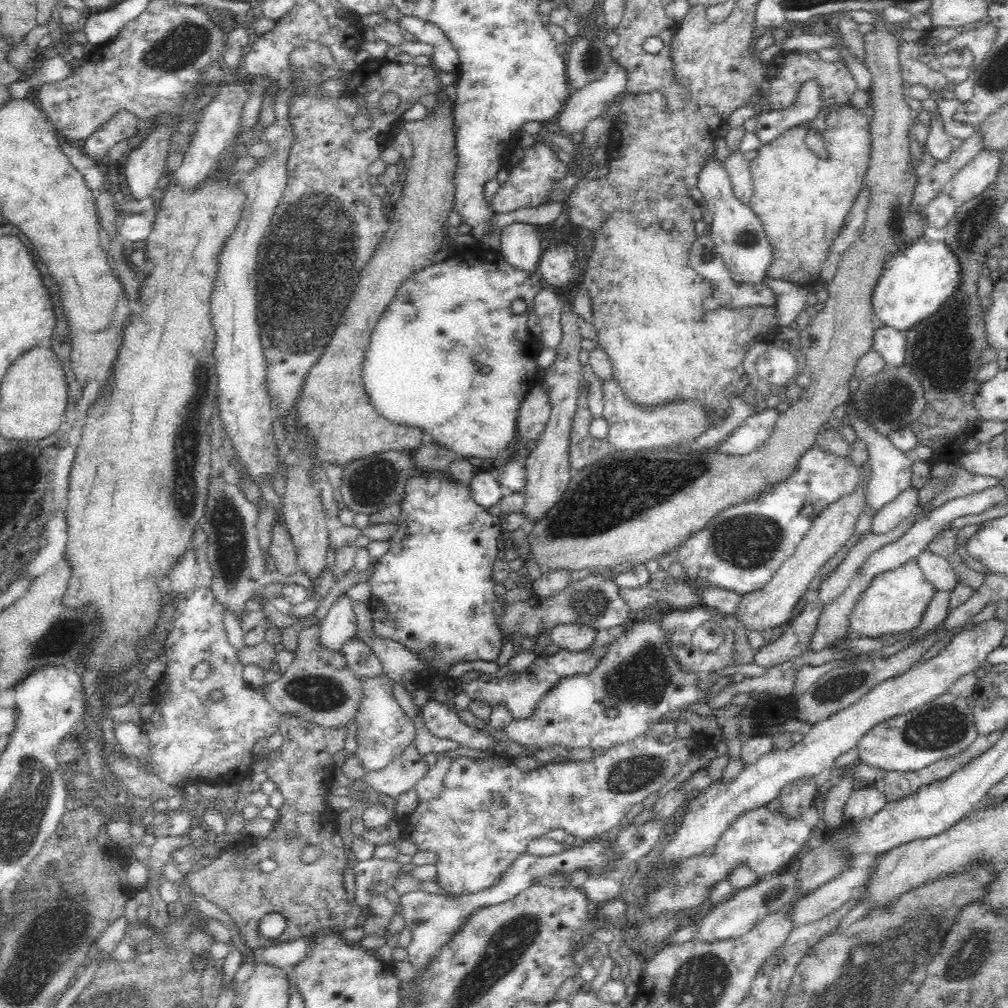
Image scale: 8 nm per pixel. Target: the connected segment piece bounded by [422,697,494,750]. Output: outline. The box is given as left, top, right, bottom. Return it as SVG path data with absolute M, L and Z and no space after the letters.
M432 697L424 704L422 721L436 738L453 740L460 747L486 750L494 744L492 736L472 728L452 708Z

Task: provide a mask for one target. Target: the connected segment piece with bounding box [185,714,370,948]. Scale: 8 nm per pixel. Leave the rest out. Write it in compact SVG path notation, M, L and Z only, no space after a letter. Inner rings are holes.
M281 715L279 732L283 743L273 752L267 764L267 778L273 781L284 797L284 806L279 809L280 820L275 822L272 833L260 839L256 850L247 850L247 868L236 874L233 858L228 850L220 857L212 858L210 864L200 870L185 875L185 882L193 894L201 894L206 900L228 912L238 927L239 935L248 947L285 943L298 937L306 937L319 930L343 932L346 929L363 927L370 916L370 908L358 906L354 900L348 900L342 877L348 860L344 850L335 848L331 842L332 828L336 830L336 816L324 816L328 812L328 795L334 783L334 754L344 748L348 732L324 728L312 722L304 722L294 715ZM304 846L320 846L323 860L316 865L300 862L300 850ZM264 859L276 862L276 869L268 874L260 870L259 863ZM279 912L286 920L286 928L276 941L262 934L258 924L265 914Z

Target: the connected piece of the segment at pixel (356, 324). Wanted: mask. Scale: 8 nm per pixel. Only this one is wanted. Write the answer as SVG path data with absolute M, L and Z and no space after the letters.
M440 81L441 88L437 92L438 106L432 112L428 112L422 120L400 123L400 128L408 133L413 146L413 155L410 157L410 166L406 172L402 195L394 206L394 216L388 222L389 227L382 235L369 261L362 267L360 280L354 289L350 304L347 305L342 316L342 321L336 328L321 359L311 369L304 390L302 390L302 396L298 400L298 419L302 420L302 425L308 427L311 436L316 436L319 439L321 448L318 460L321 462L344 466L351 460L384 452L384 450L411 453L428 438L422 427L386 419L384 413L378 411L370 403L372 397L366 391L365 384L365 358L373 331L385 316L390 304L395 300L402 284L405 284L406 280L412 278L416 272L428 268L433 263L434 254L446 249L445 245L449 239L446 230L449 225L448 214L453 210L453 200L455 199L453 170L455 169L455 140L457 136L455 106L446 93L443 93L442 87L445 83Z

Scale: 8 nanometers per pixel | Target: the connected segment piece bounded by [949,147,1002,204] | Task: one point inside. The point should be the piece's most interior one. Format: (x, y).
(975, 177)

